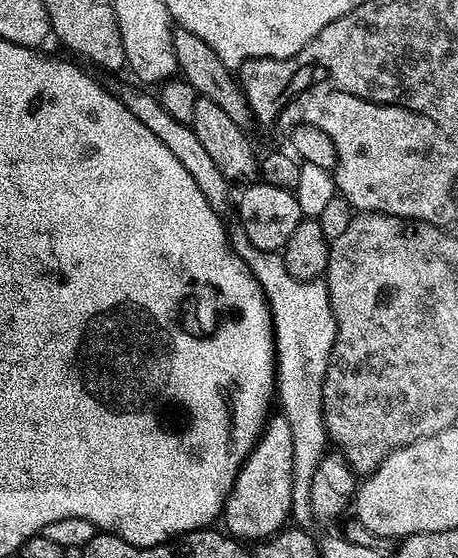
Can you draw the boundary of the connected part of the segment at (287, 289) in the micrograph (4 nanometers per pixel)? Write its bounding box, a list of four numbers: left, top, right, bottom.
[230,236,333,526]

